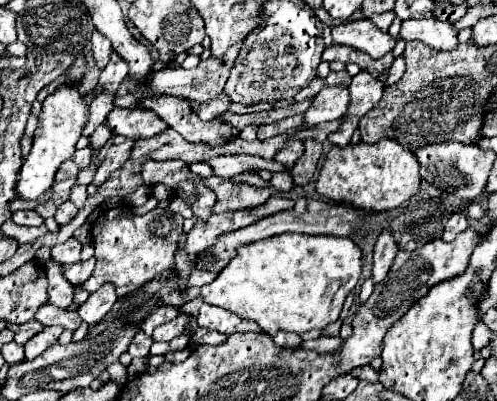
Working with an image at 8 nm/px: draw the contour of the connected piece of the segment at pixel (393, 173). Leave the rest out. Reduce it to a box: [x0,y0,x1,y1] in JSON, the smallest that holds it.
[316,138,420,214]

